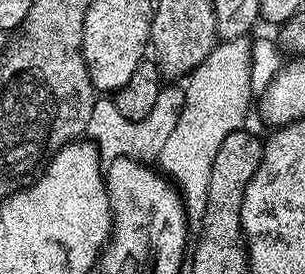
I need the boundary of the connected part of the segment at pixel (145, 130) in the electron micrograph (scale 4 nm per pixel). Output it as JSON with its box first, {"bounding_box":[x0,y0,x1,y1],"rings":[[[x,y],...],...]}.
{"bounding_box":[86,86,184,161],"rings":[[[161,86],[158,101],[154,101],[154,109],[142,117],[142,121],[130,121],[118,113],[115,102],[108,97],[97,98],[94,113],[90,113],[90,121],[86,132],[87,138],[95,143],[101,160],[135,159],[137,161],[156,161],[162,153],[162,145],[170,138],[174,125],[178,125],[178,113],[182,113],[184,93],[179,86]]]}

